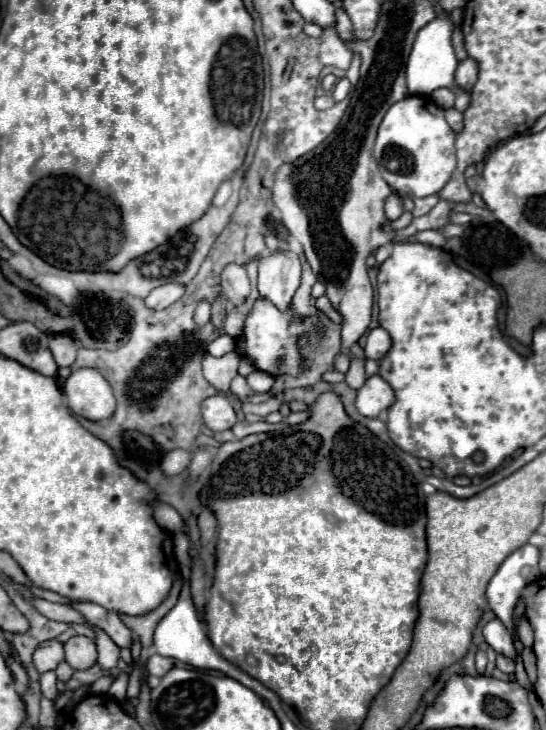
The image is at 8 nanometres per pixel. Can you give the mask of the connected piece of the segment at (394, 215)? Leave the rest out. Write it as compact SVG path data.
M392 193L392 195L386 199L386 217L388 217L390 221L394 221L394 219L398 219L402 213L404 213L402 199L400 199L396 193Z

